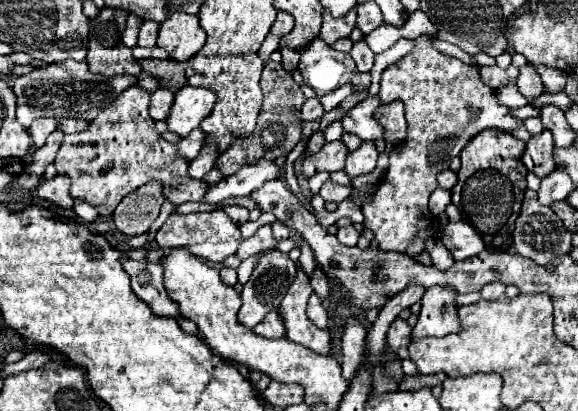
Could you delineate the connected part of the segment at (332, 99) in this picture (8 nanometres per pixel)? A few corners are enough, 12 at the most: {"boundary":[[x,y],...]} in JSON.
{"boundary":[[352,86],[320,96],[324,112],[336,108],[350,94]]}

